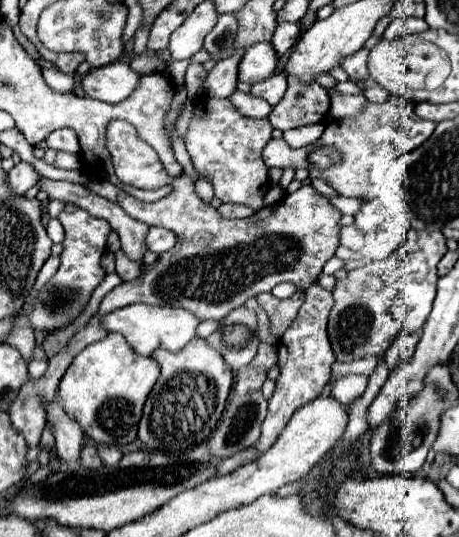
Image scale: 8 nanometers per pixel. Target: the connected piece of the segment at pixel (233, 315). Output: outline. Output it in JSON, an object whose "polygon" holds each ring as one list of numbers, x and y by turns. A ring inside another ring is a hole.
{"polygon":[[239,307,239,309,231,311,231,313,221,321,221,325,233,325,233,323,243,323,243,325,247,325,247,327,251,327,251,329,257,329,257,315,255,315,255,311,247,309,247,307]]}

